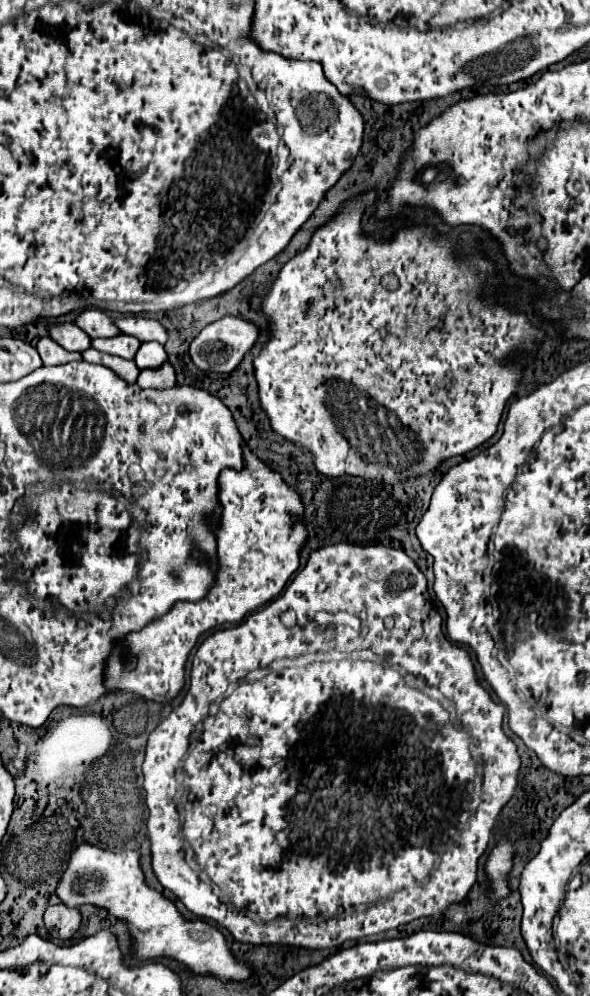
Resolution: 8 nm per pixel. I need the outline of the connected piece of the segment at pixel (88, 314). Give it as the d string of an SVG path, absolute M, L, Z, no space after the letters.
M84 310L76 316L74 324L84 330L90 338L112 338L120 334L114 322L102 310Z

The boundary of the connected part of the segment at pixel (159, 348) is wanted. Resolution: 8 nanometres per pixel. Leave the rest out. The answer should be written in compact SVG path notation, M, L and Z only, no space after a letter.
M144 342L144 344L140 344L140 350L136 352L134 362L136 362L136 366L138 366L140 370L160 366L162 362L166 362L164 346L158 344L158 342Z

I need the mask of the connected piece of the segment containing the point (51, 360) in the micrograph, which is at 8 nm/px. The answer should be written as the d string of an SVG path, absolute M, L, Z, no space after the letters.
M44 336L36 348L38 348L38 354L40 354L44 366L60 366L60 364L68 364L72 360L82 360L82 356L78 352L64 350L60 344L56 344L48 336Z

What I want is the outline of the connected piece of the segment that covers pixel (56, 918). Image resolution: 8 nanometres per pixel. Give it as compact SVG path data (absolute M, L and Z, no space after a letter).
M66 904L48 906L46 912L44 912L44 924L46 924L50 936L60 938L60 940L72 938L72 934L80 926L80 918L82 918L80 910L78 908L70 908Z

